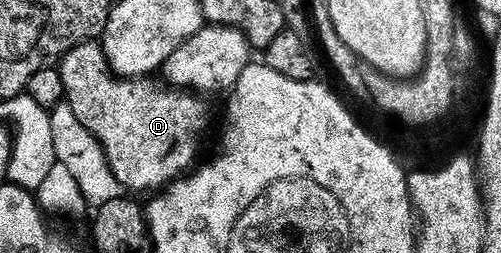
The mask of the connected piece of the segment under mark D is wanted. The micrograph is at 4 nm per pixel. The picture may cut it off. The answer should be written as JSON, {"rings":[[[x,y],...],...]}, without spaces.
{"rings":[[[94,40],[68,48],[56,69],[60,72],[60,80],[64,80],[64,101],[71,106],[80,123],[102,145],[108,168],[127,191],[157,192],[183,177],[199,161],[198,149],[210,126],[210,106],[202,99],[205,97],[201,93],[171,88],[165,81],[154,76],[120,78],[110,69],[101,45]]]}

